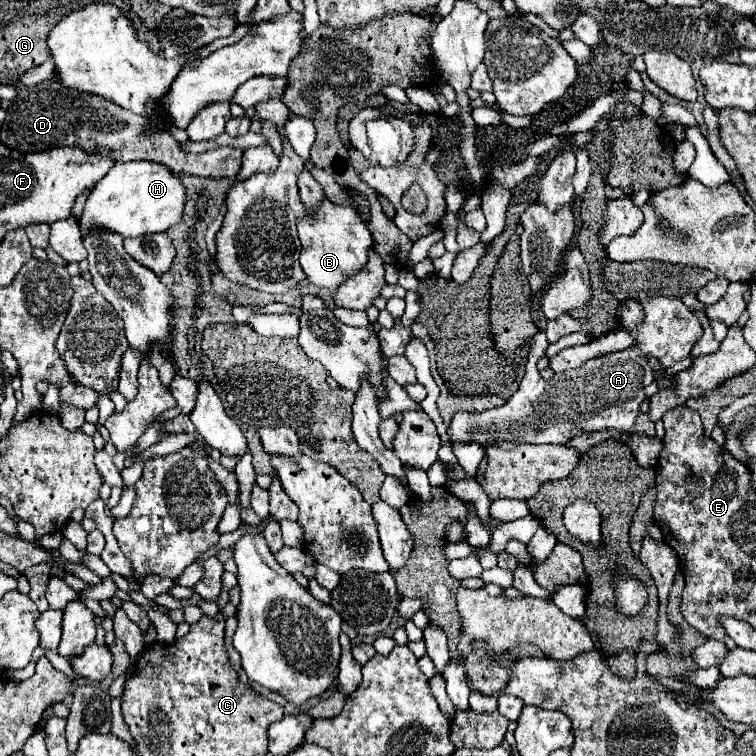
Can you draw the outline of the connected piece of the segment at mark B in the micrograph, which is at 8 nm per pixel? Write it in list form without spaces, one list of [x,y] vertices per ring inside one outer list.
[[[326,196],[322,198],[318,212],[308,214],[304,220],[298,222],[298,238],[302,242],[300,264],[308,280],[328,290],[336,290],[346,278],[358,274],[366,266],[368,250],[374,244],[372,234],[360,214],[350,206],[334,204]]]

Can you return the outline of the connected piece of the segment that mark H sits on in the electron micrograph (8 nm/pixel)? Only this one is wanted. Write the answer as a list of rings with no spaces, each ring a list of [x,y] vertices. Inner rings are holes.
[[[118,162],[88,196],[84,214],[80,218],[80,232],[86,236],[102,228],[104,232],[120,234],[122,238],[166,232],[182,220],[184,202],[184,186],[166,166],[154,162]]]

